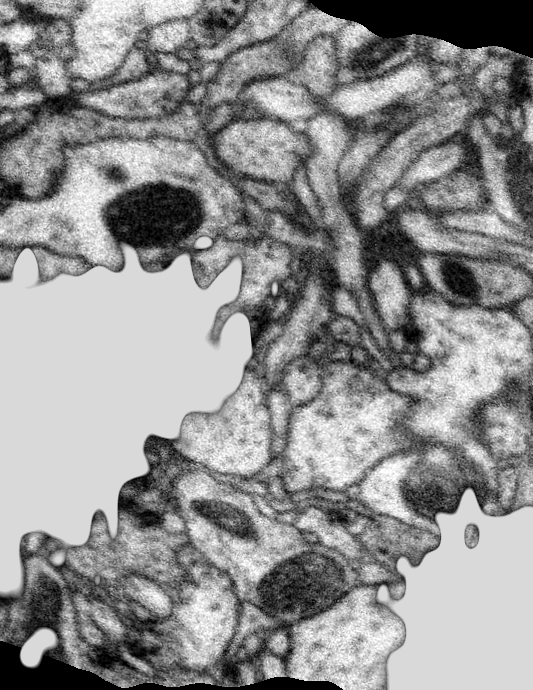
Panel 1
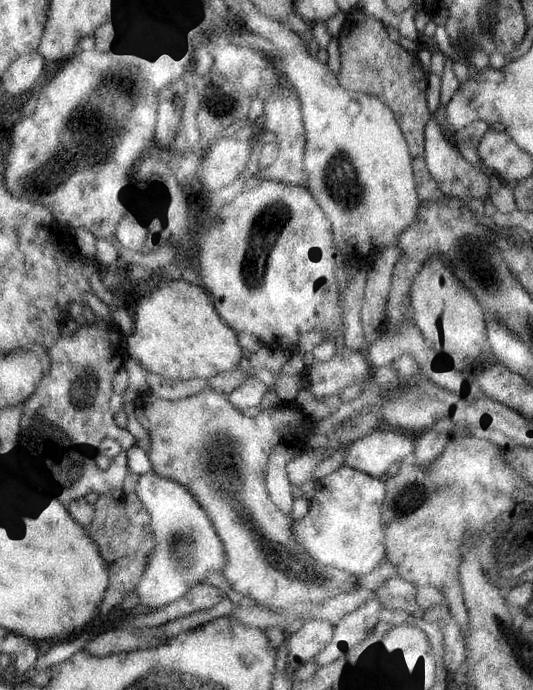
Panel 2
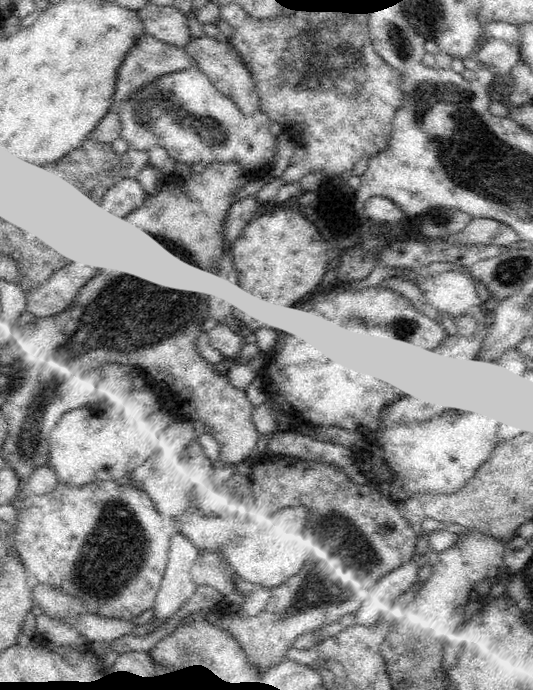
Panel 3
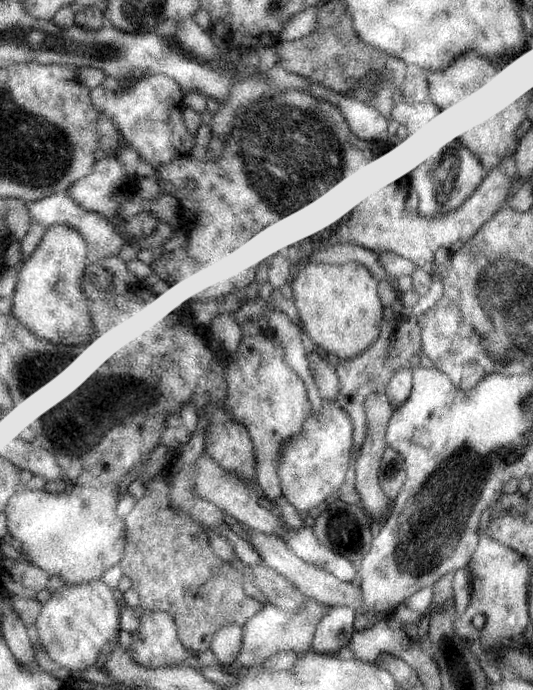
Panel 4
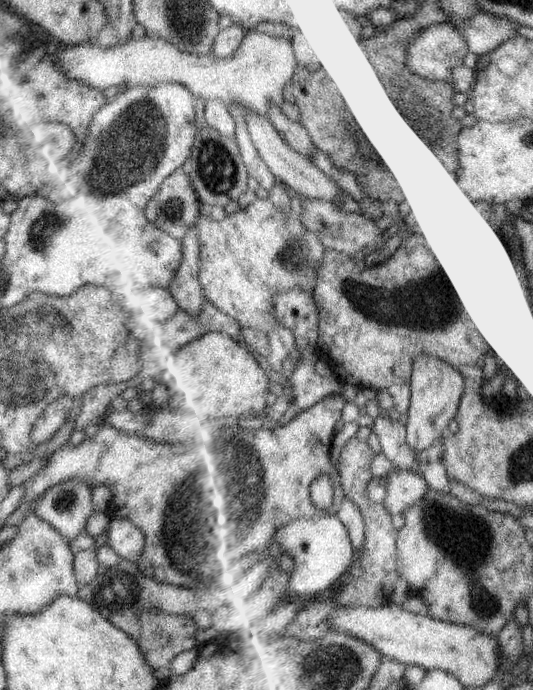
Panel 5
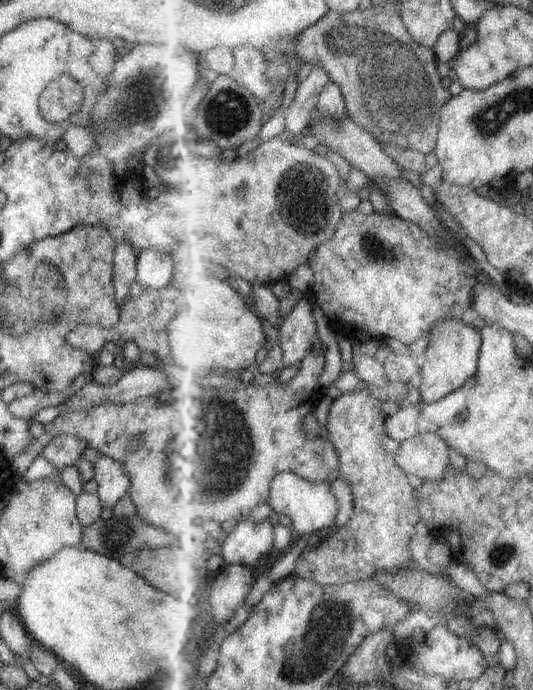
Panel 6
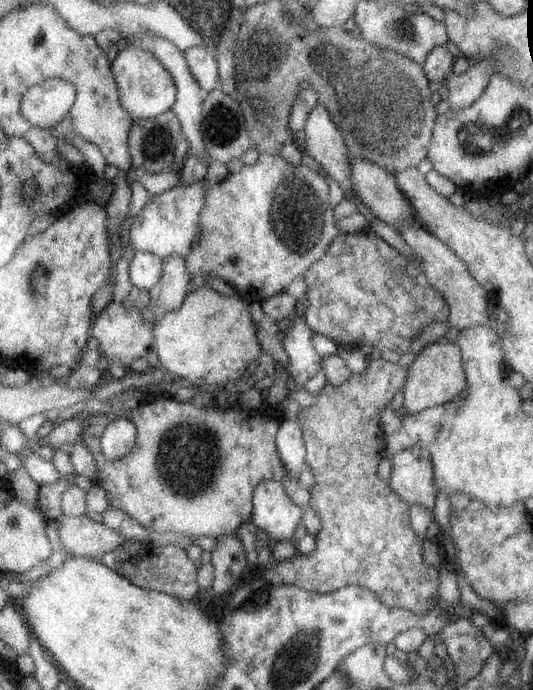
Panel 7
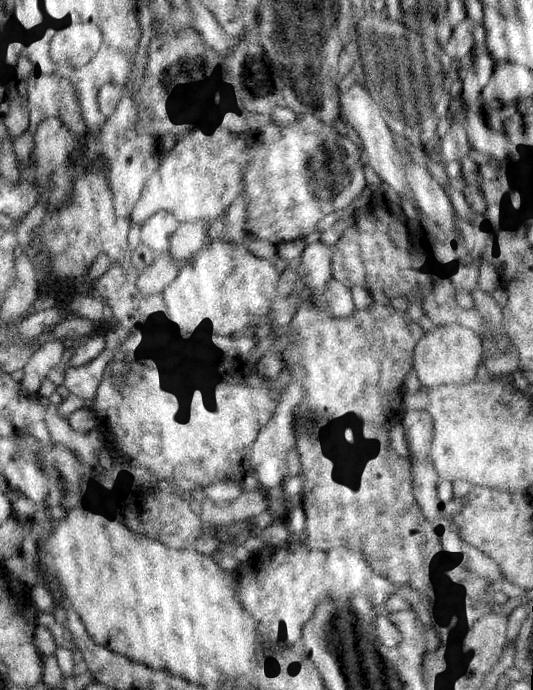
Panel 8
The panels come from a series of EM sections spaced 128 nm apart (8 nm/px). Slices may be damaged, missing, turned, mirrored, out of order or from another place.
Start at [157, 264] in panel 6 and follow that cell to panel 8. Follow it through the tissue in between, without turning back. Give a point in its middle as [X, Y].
[156, 232]

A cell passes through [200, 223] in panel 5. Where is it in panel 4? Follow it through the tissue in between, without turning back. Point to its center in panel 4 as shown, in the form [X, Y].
[314, 466]

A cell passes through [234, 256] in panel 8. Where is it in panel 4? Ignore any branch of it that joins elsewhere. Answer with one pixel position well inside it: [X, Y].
[344, 308]

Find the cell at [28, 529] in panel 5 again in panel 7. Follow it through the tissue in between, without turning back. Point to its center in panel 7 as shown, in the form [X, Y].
[11, 539]

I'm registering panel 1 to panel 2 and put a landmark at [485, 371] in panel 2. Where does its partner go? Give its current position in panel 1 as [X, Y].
[352, 144]

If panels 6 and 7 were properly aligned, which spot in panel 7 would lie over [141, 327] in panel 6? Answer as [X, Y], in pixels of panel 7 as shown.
[126, 322]

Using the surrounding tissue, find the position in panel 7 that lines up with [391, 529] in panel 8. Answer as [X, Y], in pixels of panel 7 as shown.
[398, 564]

